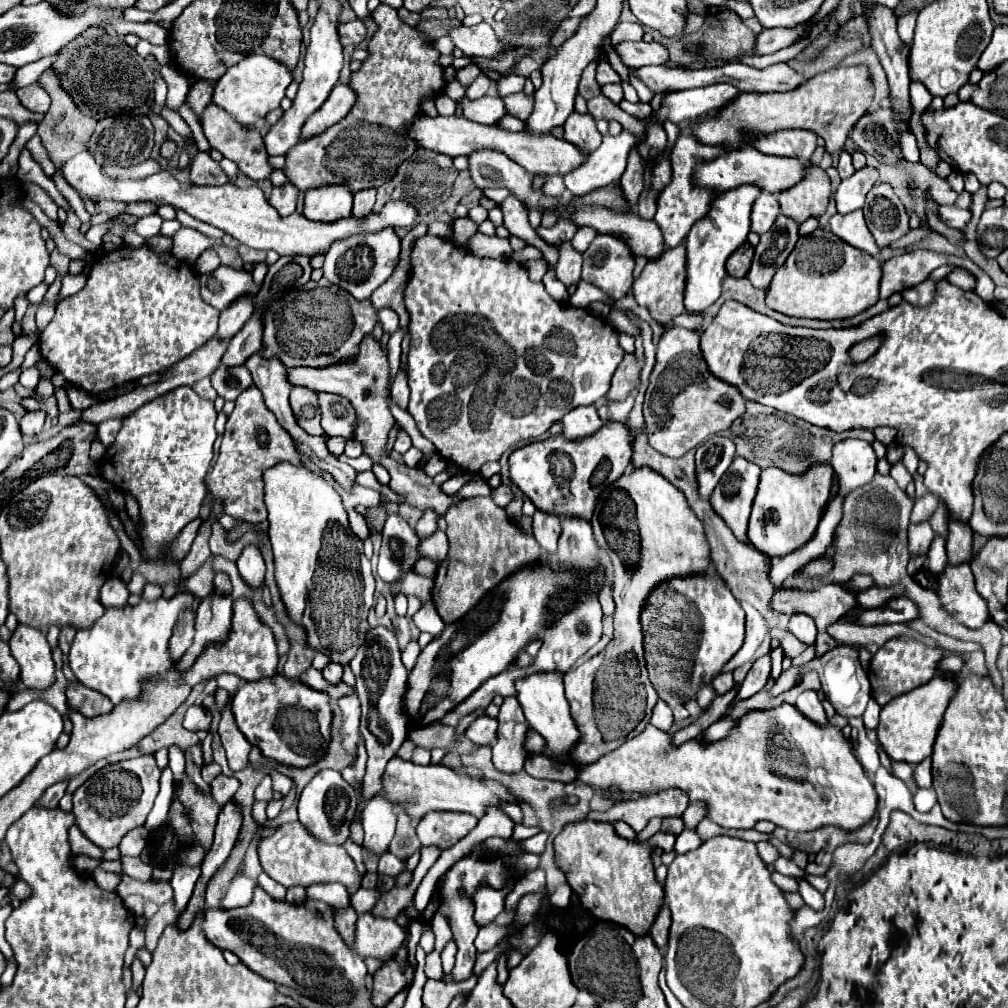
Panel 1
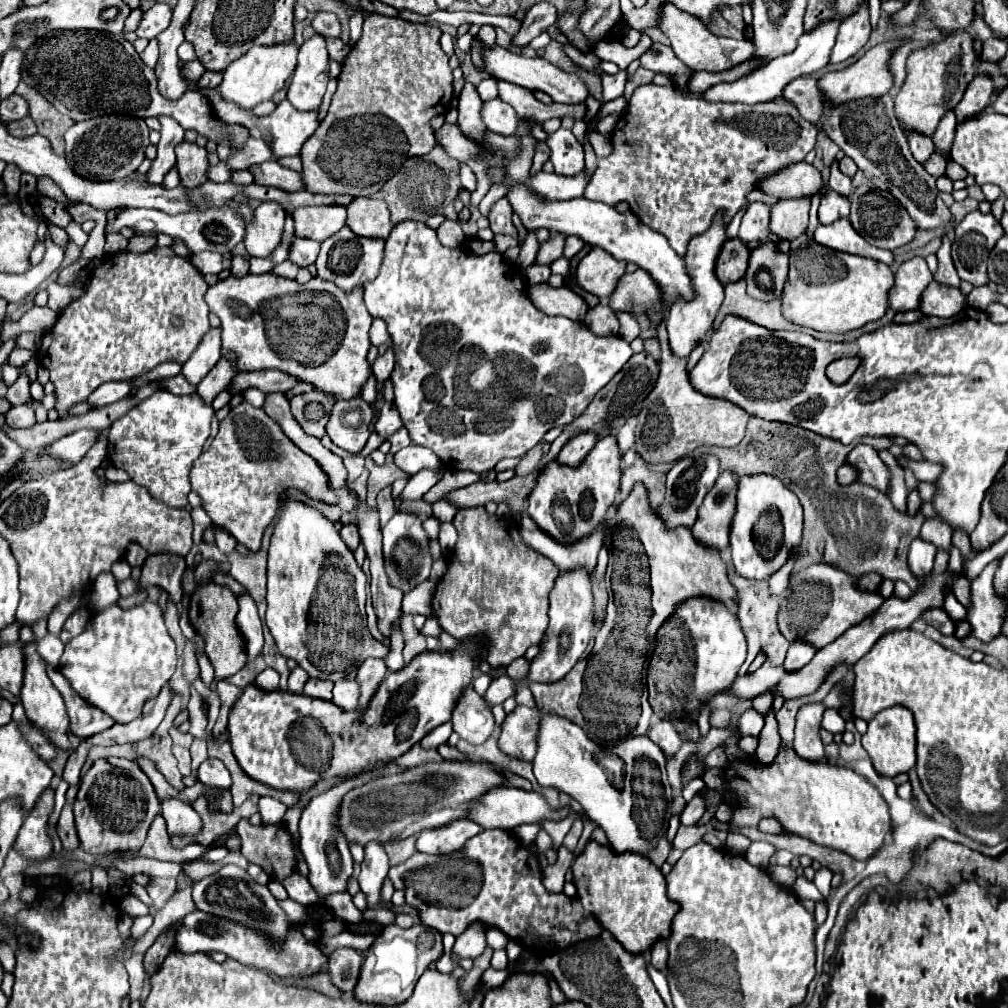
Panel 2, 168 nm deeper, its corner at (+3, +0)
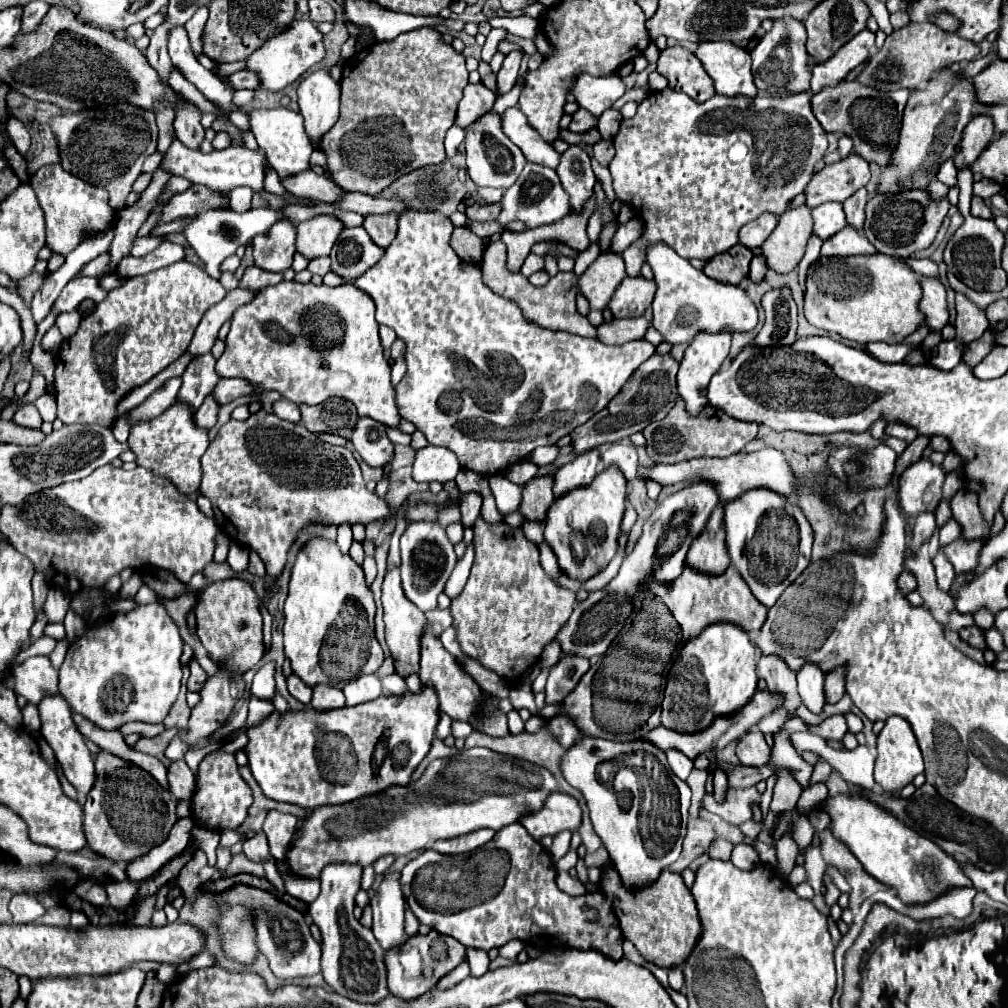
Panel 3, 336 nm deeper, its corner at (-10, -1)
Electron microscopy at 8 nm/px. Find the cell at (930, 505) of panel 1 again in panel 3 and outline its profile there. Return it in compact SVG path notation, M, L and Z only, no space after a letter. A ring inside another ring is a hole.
M956 540L956 542L942 548L942 552L954 564L956 574L972 572L978 566L980 550L982 550L980 542L966 542L966 540Z

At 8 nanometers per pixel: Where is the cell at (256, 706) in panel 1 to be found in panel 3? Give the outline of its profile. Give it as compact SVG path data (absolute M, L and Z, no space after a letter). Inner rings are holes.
M422 686L420 694L406 692L404 696L380 696L372 702L358 704L352 708L338 708L328 712L314 712L312 708L306 708L302 712L286 712L278 714L274 712L268 716L260 726L246 730L250 742L246 748L246 756L250 762L250 770L260 784L264 796L276 800L276 802L288 802L302 808L318 808L318 806L334 806L334 804L348 804L354 800L360 800L362 796L372 796L378 792L384 792L392 784L408 784L412 772L416 766L424 760L428 754L428 748L432 744L436 724L438 724L438 696L430 686ZM346 738L354 746L356 764L348 764L348 752L346 752ZM378 742L384 742L386 754L380 766L374 766L372 754ZM398 748L408 750L406 764L396 768L394 758Z

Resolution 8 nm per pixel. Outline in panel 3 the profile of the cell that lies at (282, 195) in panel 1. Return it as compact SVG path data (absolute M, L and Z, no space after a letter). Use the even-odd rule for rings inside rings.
M280 220L266 234L258 234L254 244L254 266L266 272L284 272L292 266L296 228L292 222Z

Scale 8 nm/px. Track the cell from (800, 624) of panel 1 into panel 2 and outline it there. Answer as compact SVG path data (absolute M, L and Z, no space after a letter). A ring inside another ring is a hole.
M803 639L791 641L789 653L787 653L787 657L785 657L785 667L787 667L789 671L801 669L803 665L807 665L807 663L813 659L815 651L817 651L817 649L813 647L813 643L805 643Z

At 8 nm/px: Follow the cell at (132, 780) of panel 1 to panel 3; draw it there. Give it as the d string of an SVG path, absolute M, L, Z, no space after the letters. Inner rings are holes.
M100 750L94 762L96 784L84 804L84 834L88 848L110 860L132 862L168 838L170 828L178 820L178 800L146 770L106 750Z

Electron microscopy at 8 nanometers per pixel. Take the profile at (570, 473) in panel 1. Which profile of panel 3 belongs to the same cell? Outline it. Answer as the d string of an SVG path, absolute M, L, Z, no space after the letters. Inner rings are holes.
M606 468L586 488L576 488L558 498L546 516L544 538L558 558L562 574L586 582L596 576L616 554L620 522L626 510L626 480L618 468Z

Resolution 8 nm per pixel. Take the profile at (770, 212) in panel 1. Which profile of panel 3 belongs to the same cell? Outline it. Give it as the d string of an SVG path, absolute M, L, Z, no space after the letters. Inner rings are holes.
M762 214L760 218L756 218L750 224L740 228L740 232L738 232L740 244L744 244L750 250L758 248L770 236L770 232L776 228L776 224L778 224L778 218L774 214Z

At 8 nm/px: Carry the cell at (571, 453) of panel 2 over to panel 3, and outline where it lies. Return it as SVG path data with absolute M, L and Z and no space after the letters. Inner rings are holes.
M588 450L570 464L562 466L554 476L554 498L560 498L562 494L568 494L574 488L588 486L598 472L598 462L598 450Z

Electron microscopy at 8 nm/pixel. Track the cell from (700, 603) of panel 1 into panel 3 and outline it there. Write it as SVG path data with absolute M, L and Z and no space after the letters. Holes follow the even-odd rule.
M718 622L704 628L698 638L684 644L680 658L670 668L662 700L662 726L682 734L694 734L706 730L716 716L736 714L756 692L758 658L748 634L736 624Z

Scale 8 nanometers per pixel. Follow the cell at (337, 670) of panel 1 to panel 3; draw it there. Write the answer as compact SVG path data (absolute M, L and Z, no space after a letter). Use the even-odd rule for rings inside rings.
M324 684L314 686L314 698L312 698L310 706L316 712L326 712L326 710L342 708L344 706L344 694L342 694L342 690L332 688L332 686L324 686Z

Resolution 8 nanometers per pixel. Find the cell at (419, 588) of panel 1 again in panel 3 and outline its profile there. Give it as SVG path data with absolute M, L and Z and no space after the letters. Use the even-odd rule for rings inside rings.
M394 568L386 574L384 584L382 584L382 604L384 604L384 622L386 622L386 644L390 648L390 654L394 658L394 668L396 674L402 678L416 674L418 672L418 662L420 662L420 636L426 626L426 616L406 600L402 586L400 586L400 570Z

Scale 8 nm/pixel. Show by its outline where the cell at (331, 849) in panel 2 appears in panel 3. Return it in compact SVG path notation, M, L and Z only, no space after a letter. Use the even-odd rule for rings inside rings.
M330 864L320 874L320 896L308 904L308 914L322 932L322 976L326 984L356 1002L378 1004L390 990L386 988L384 950L376 942L372 930L364 928L352 914L354 896L360 890L362 866L358 864Z

